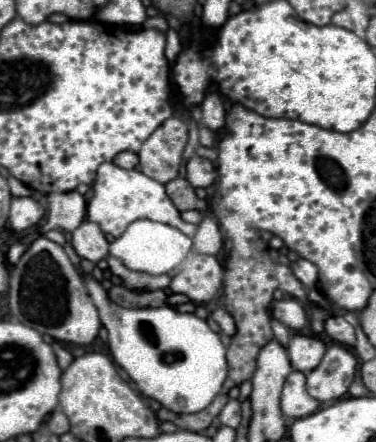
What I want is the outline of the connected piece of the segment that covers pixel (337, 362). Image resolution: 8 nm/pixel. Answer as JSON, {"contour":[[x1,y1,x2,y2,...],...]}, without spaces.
{"contour":[[330,344,322,362,306,374,308,394,320,402,332,402,346,394,356,376,358,360,344,344]]}

